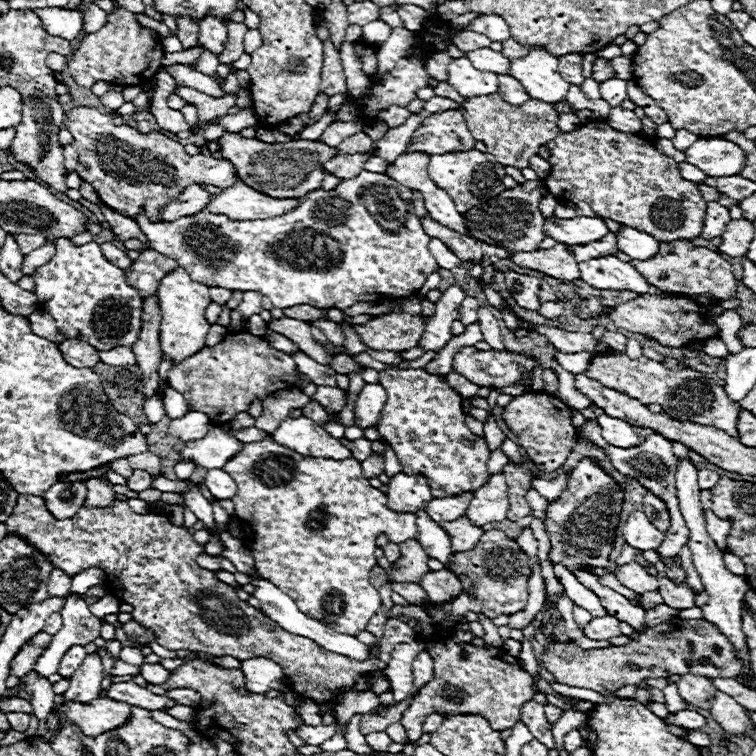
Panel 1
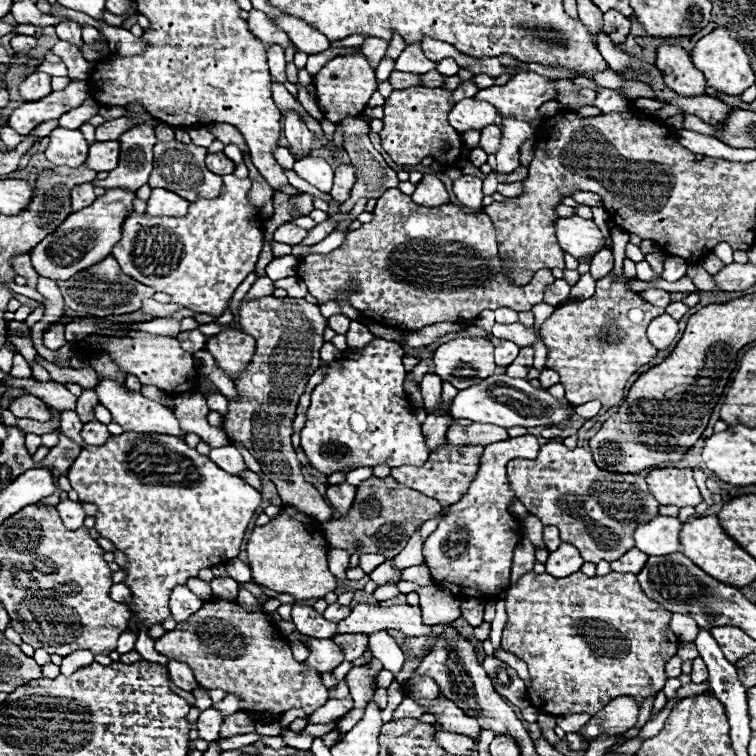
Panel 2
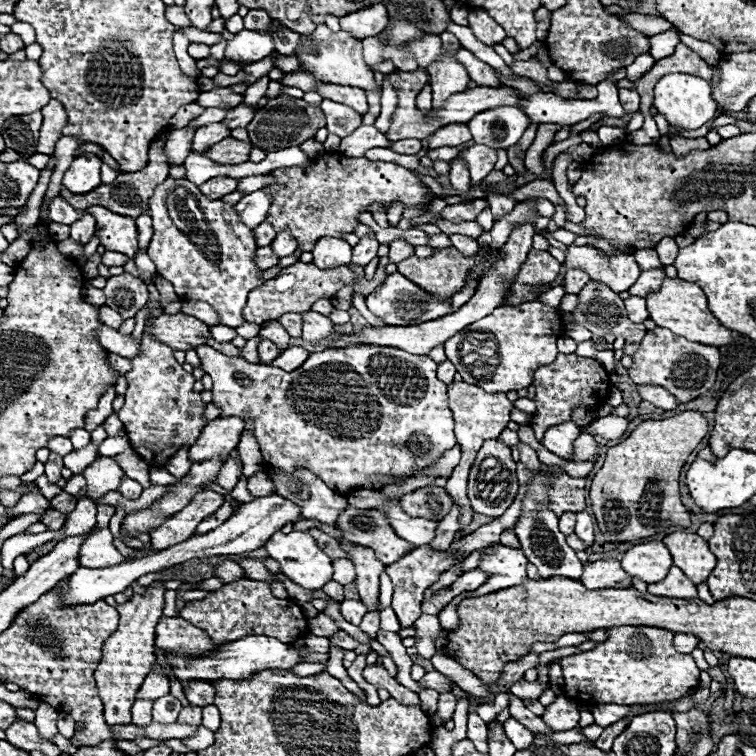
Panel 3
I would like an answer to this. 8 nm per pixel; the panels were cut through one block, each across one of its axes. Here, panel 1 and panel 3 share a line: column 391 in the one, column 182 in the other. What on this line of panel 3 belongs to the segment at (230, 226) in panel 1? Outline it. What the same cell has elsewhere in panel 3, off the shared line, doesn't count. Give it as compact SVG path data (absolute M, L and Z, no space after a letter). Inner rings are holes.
M186 178L178 182L178 186L194 194L212 236L208 236L208 240L204 240L202 244L192 242L192 238L178 230L170 220L166 200L160 200L160 206L154 206L154 236L150 240L148 254L154 260L158 274L176 288L176 294L182 300L204 300L218 312L220 324L238 328L244 324L242 310L246 306L248 292L264 284L262 270L254 264L254 254L258 248L254 232L244 226L244 222L240 222L234 206L228 206L224 200L204 198L198 186L194 186Z

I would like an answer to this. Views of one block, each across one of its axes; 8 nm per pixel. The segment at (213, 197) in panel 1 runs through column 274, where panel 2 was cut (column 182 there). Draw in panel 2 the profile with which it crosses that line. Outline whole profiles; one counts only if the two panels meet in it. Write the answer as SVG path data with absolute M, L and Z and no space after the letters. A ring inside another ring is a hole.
M154 188L146 206L146 214L152 216L186 216L188 214L190 202L180 198L178 194L164 190L164 188Z

